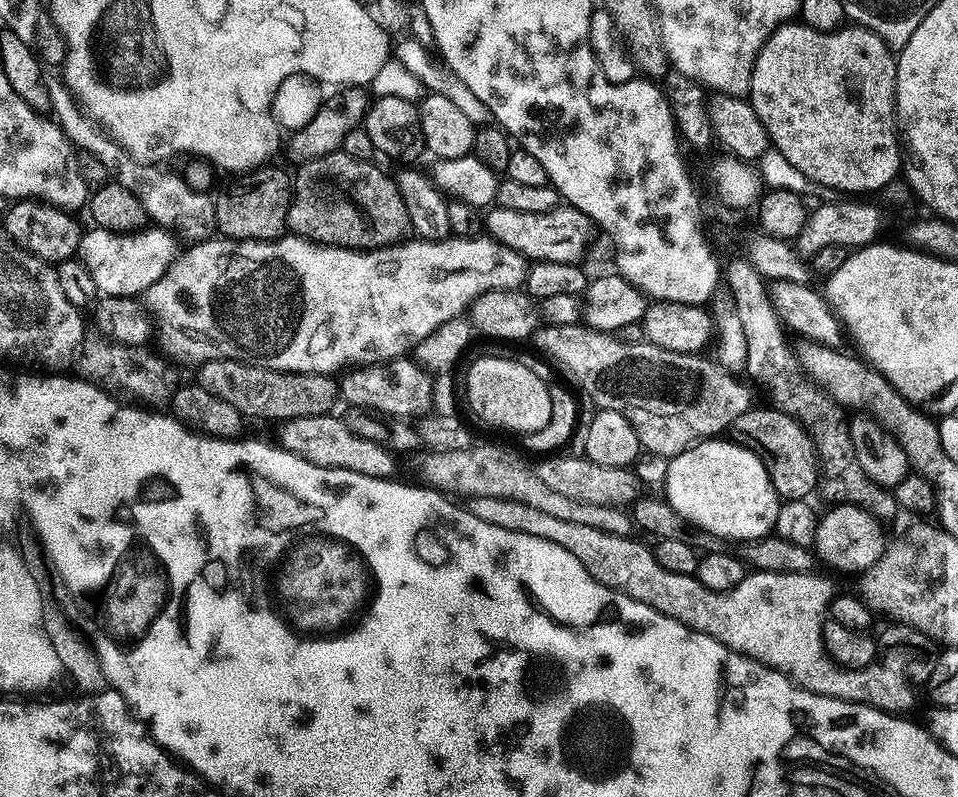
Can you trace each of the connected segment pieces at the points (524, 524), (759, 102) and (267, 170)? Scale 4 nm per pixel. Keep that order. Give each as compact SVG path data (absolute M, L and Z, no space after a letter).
M475 497L470 510L490 526L534 534L546 538L562 550L570 550L582 566L602 586L626 594L631 600L642 602L695 632L706 634L722 646L734 650L759 664L789 677L792 683L819 696L833 696L851 704L865 704L883 712L902 714L912 704L913 685L902 674L884 667L879 662L864 668L843 668L828 657L820 629L824 627L826 609L831 605L834 589L824 576L794 574L780 576L777 584L760 584L756 574L745 575L738 586L725 592L710 590L696 580L695 575L673 574L662 570L646 543L639 544L631 535L619 536L598 530L594 526L581 526L579 522L562 522L551 514L542 514L522 502L502 498Z
M789 22L780 28L775 28L770 38L762 46L758 58L754 62L754 70L750 78L750 90L747 99L752 105L754 114L766 126L768 139L773 149L780 151L780 156L796 172L801 172L808 180L821 184L824 188L833 188L840 194L856 194L852 192L872 192L882 190L885 185L897 177L902 168L902 144L898 139L898 125L896 122L896 56L887 42L878 38L869 28L859 26L845 26L837 28L835 32L819 32L803 22Z
M265 166L255 169L258 179L253 184L236 184L229 192L215 193L216 227L221 237L229 240L278 240L288 227L292 201L292 180L280 168Z

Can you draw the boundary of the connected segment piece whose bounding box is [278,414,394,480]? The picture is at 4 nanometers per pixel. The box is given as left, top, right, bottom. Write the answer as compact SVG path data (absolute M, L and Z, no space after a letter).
M336 414L311 416L310 418L290 418L279 425L278 443L290 454L298 454L298 458L306 458L306 462L314 462L314 466L354 470L354 474L366 474L379 480L391 477L393 455L381 444L370 442L370 438L358 438L348 428L343 419Z

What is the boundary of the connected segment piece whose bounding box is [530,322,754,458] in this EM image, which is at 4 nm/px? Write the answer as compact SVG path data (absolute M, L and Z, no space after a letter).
M583 322L570 326L544 324L537 327L530 340L531 343L536 343L537 350L560 371L558 376L561 381L569 385L577 384L596 403L597 409L609 408L626 417L638 434L641 449L645 453L653 452L648 453L653 457L671 458L705 438L719 437L723 428L724 431L731 429L734 418L738 418L738 414L754 404L751 394L748 393L749 385L743 379L740 381L740 378L715 359L707 360L707 355L704 354L675 352L647 342L627 344L625 340L589 328Z

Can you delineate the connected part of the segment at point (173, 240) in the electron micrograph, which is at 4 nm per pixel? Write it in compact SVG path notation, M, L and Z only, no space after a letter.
M149 226L141 232L111 232L89 227L80 237L78 258L90 270L97 293L103 296L139 297L164 276L178 255L177 237L162 228Z

